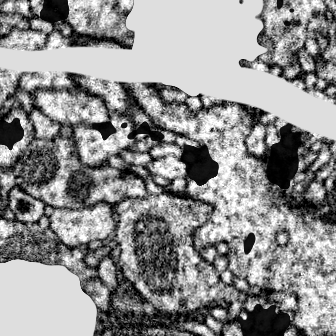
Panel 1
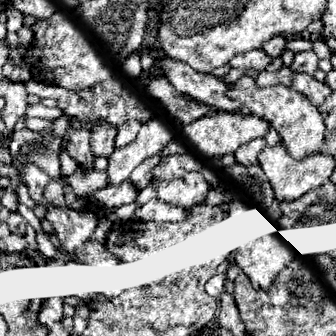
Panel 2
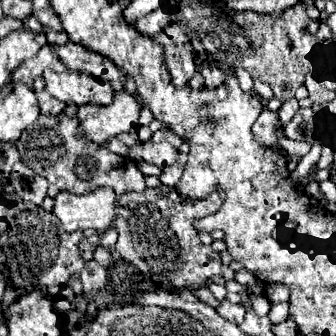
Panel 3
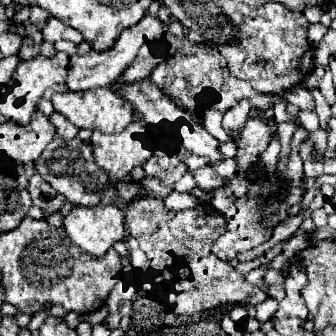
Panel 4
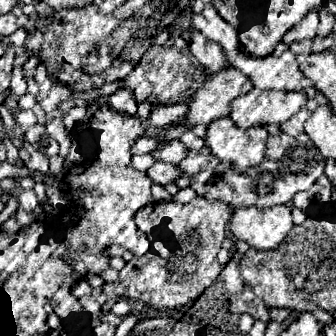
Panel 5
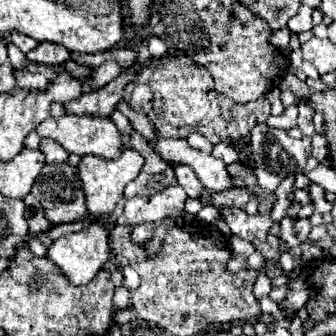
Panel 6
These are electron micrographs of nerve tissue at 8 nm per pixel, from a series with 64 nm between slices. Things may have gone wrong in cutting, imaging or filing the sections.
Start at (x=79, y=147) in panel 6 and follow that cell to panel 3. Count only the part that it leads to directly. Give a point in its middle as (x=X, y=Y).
(x=73, y=87)

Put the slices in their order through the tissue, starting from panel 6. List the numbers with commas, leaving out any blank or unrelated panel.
6, 2, 4, 5, 1, 3

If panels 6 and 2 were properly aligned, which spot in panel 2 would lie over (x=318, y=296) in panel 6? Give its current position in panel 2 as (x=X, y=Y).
(x=27, y=323)

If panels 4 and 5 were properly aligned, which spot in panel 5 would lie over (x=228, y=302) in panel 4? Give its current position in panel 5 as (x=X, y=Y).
(x=129, y=298)

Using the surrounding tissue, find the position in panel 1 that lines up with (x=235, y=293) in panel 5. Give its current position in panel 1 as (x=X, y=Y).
(x=106, y=294)

